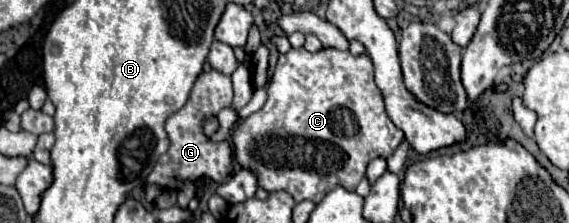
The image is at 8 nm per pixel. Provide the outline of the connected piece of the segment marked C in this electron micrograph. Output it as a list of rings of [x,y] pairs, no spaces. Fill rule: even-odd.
[[[292,48],[288,54],[282,54],[268,86],[266,104],[244,118],[232,132],[234,158],[240,166],[256,174],[260,188],[268,192],[284,190],[296,202],[312,200],[316,204],[336,186],[344,186],[352,192],[364,178],[368,162],[374,158],[388,158],[402,140],[404,134],[392,124],[384,106],[384,94],[374,82],[372,58],[366,52],[354,56],[348,50],[342,52],[336,48],[324,48],[316,54],[304,48]],[[270,138],[302,138],[302,146],[256,146]]]

